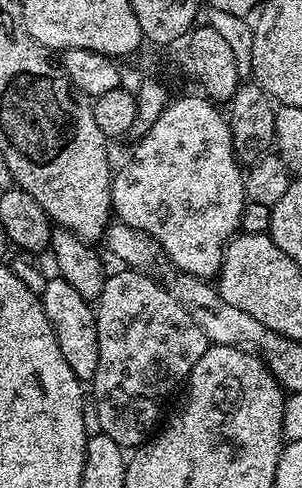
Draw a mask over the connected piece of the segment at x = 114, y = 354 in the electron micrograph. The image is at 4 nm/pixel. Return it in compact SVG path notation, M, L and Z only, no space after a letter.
M120 270L117 275L109 274L105 278L102 293L94 303L98 325L98 373L90 380L90 399L96 403L102 434L113 439L119 447L135 449L144 446L157 430L164 402L179 383L181 386L187 380L202 353L208 351L210 342L164 285L156 284L143 270Z

